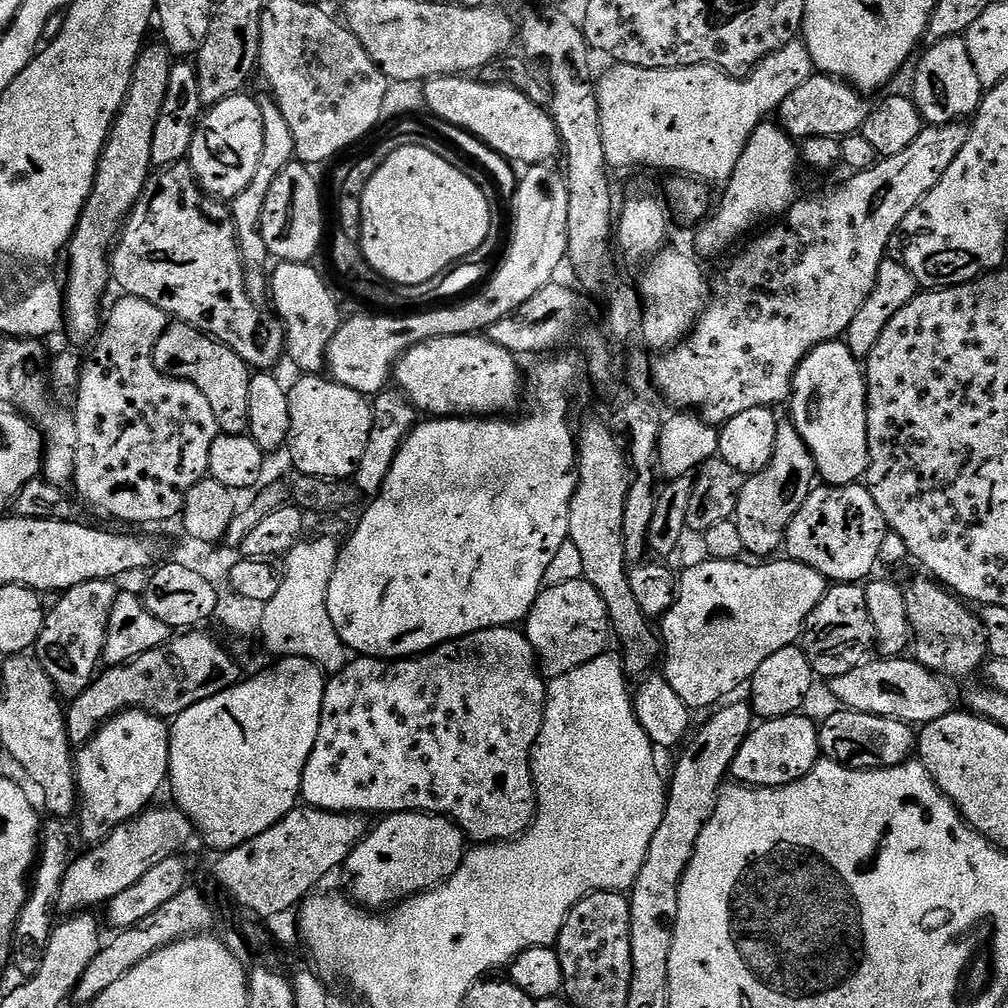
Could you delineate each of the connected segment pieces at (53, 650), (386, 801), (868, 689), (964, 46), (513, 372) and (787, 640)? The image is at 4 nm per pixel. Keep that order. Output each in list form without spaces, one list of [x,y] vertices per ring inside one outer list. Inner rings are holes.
[[[112,578],[82,582],[82,586],[67,588],[59,593],[57,600],[60,601],[47,609],[34,647],[34,656],[61,697],[81,696],[101,667],[110,610],[118,595],[116,584],[117,581]]]
[[[514,626],[487,628],[484,631],[476,631],[472,635],[463,636],[462,639],[452,640],[448,644],[442,644],[435,650],[415,658],[407,660],[373,660],[371,658],[356,658],[348,663],[342,671],[335,673],[325,683],[324,697],[322,698],[322,718],[318,726],[318,738],[314,742],[314,750],[310,754],[310,758],[306,762],[306,770],[302,774],[302,786],[300,794],[303,803],[309,808],[320,808],[323,812],[358,812],[361,814],[373,814],[372,812],[380,812],[379,814],[391,814],[394,812],[430,812],[448,817],[454,820],[457,826],[464,831],[465,837],[469,841],[475,842],[477,845],[494,844],[506,840],[514,840],[522,835],[533,820],[536,818],[536,805],[538,803],[538,793],[535,784],[532,782],[531,752],[536,744],[538,734],[541,732],[541,724],[544,721],[545,702],[547,700],[547,683],[542,677],[538,667],[538,658],[536,649],[532,645],[532,641],[528,639],[527,633]]]
[[[872,658],[830,680],[833,698],[847,711],[894,718],[913,726],[929,724],[953,711],[952,692],[943,683],[947,684],[914,658]]]
[[[951,36],[935,41],[931,47],[921,58],[916,68],[916,81],[910,89],[925,125],[955,124],[975,117],[982,99],[982,85],[978,70],[974,70],[974,62],[970,62],[967,39],[964,36]]]
[[[487,335],[443,336],[422,342],[411,348],[396,363],[394,380],[399,391],[421,413],[432,418],[494,418],[499,414],[512,414],[520,404],[520,364],[517,353],[489,340]]]
[[[781,558],[771,562],[744,564],[743,559],[705,559],[684,572],[677,583],[674,606],[661,617],[660,637],[662,643],[662,675],[690,710],[711,709],[727,701],[735,688],[751,681],[752,675],[778,650],[793,647],[804,635],[808,615],[822,602],[830,584],[818,570],[797,560]]]

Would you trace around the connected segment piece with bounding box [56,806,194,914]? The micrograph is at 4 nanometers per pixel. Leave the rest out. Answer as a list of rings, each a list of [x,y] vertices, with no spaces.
[[[152,806],[147,809],[143,814],[136,817],[135,820],[131,821],[127,826],[121,826],[119,828],[115,828],[105,840],[100,841],[99,844],[89,847],[87,850],[88,852],[84,852],[81,854],[80,857],[73,859],[71,863],[68,865],[68,869],[66,870],[66,874],[62,878],[62,886],[60,887],[60,893],[58,894],[58,898],[56,899],[59,911],[64,911],[64,914],[84,914],[87,913],[89,910],[96,910],[92,908],[96,908],[99,906],[107,905],[108,901],[113,900],[115,896],[118,894],[122,894],[122,890],[127,890],[129,886],[134,886],[134,882],[138,882],[138,878],[143,878],[149,870],[153,866],[158,866],[158,862],[162,862],[167,856],[173,854],[180,854],[183,853],[185,850],[184,847],[187,846],[191,840],[194,840],[194,829],[192,827],[192,823],[190,822],[190,818],[187,814],[182,811],[181,809],[175,806],[169,806],[169,808],[156,808],[157,806]]]

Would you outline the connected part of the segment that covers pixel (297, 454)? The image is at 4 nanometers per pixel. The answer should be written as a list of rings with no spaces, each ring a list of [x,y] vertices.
[[[304,374],[299,378],[301,380],[296,385],[288,388],[290,434],[286,452],[292,455],[292,464],[297,468],[295,471],[301,476],[316,476],[319,480],[347,481],[355,477],[362,454],[366,454],[366,442],[370,442],[372,405],[369,397],[320,374]]]

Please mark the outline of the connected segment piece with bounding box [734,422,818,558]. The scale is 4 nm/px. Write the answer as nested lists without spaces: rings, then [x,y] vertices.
[[[781,423],[772,461],[762,471],[745,479],[742,494],[738,498],[734,519],[738,534],[742,534],[745,553],[753,552],[756,555],[753,557],[768,558],[783,549],[790,522],[794,522],[794,514],[802,510],[802,502],[806,502],[812,493],[817,476],[816,463],[808,443],[799,436],[791,423]]]

